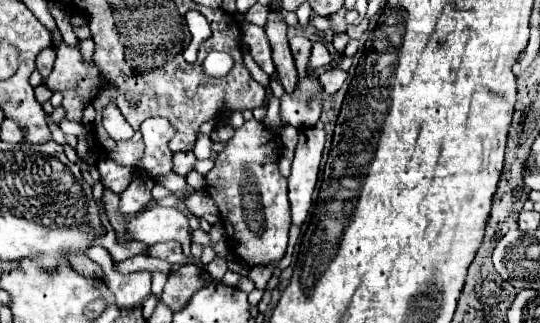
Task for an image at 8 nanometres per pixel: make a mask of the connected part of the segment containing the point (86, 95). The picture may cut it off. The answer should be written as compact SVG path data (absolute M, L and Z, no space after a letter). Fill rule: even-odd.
M64 40L56 46L56 62L52 68L52 74L42 80L42 84L52 90L60 92L64 96L62 106L66 110L66 120L82 122L82 112L88 104L92 104L100 92L102 92L102 76L98 76L98 66L90 60L84 60L80 54L80 46L68 46Z

